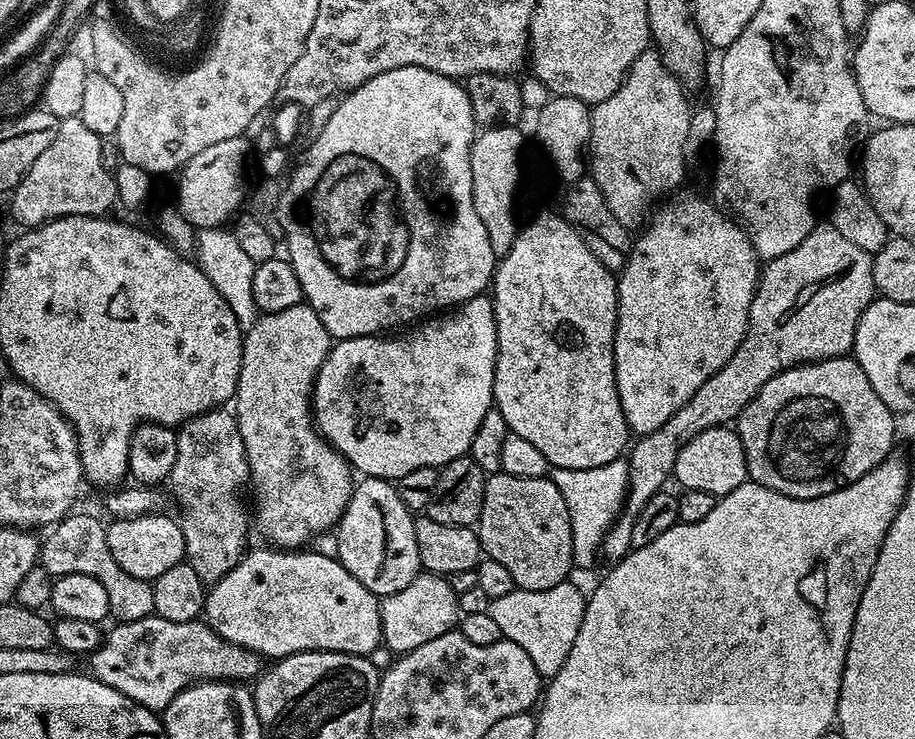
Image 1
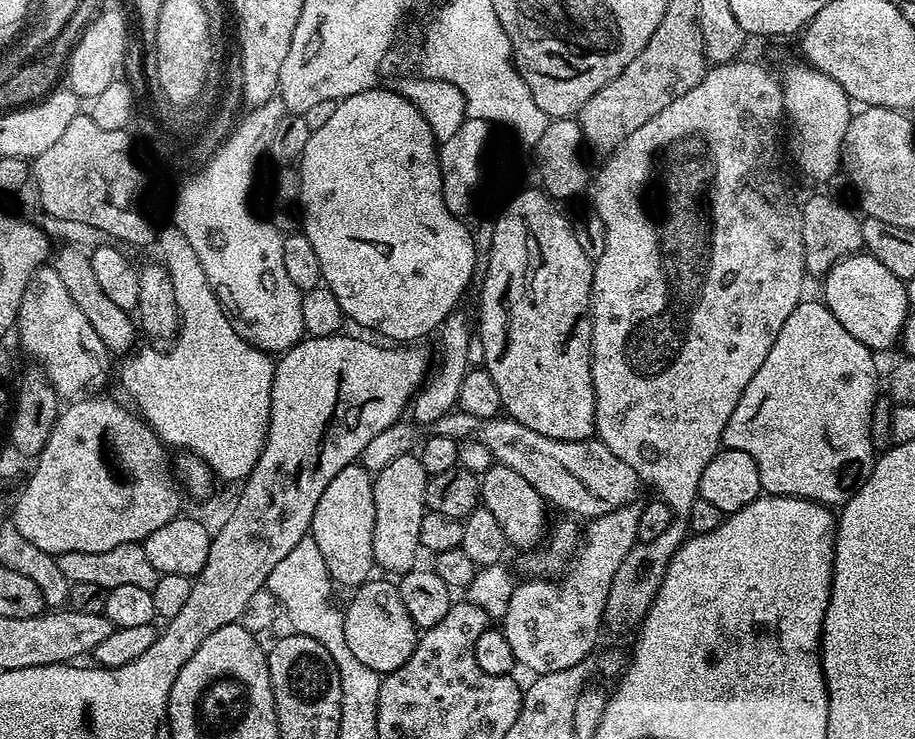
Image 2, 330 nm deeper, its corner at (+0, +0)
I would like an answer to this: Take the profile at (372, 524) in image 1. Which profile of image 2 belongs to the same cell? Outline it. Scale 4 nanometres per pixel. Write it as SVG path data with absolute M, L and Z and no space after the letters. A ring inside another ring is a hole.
M409 454L400 456L390 462L381 472L375 473L372 486L374 498L374 534L373 534L373 558L375 563L388 572L403 574L417 567L416 552L421 551L420 531L422 530L422 518L426 511L424 499L426 498L426 486L429 474L422 466L419 455Z

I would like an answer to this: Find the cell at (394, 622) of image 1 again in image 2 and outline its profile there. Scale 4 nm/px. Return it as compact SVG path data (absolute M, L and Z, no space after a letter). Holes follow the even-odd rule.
M371 578L360 585L351 594L352 601L349 602L348 608L343 609L344 629L346 630L346 643L350 645L350 650L360 659L365 666L370 666L370 670L387 674L398 670L410 654L414 654L414 646L418 639L418 629L416 624L410 618L410 613L406 611L405 604L402 603L402 594L395 583L388 580L377 580Z

